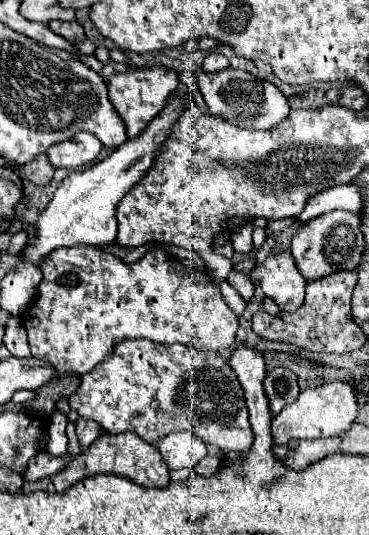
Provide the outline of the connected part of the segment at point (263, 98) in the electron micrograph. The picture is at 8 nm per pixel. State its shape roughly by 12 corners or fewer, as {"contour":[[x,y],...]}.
{"contour":[[227,68],[193,76],[215,118],[269,130],[291,110],[275,84]]}

